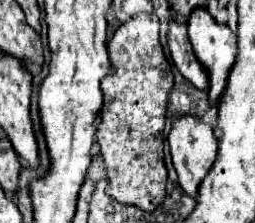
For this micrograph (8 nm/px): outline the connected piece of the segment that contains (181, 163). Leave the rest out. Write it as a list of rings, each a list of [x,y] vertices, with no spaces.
[[[183,115],[183,117],[175,119],[167,139],[169,139],[171,155],[173,155],[173,167],[175,167],[177,175],[179,175],[179,185],[181,185],[181,189],[187,195],[195,197],[201,181],[205,179],[205,175],[211,171],[211,167],[215,163],[215,157],[217,157],[217,137],[215,137],[211,125],[203,123],[199,117]]]

